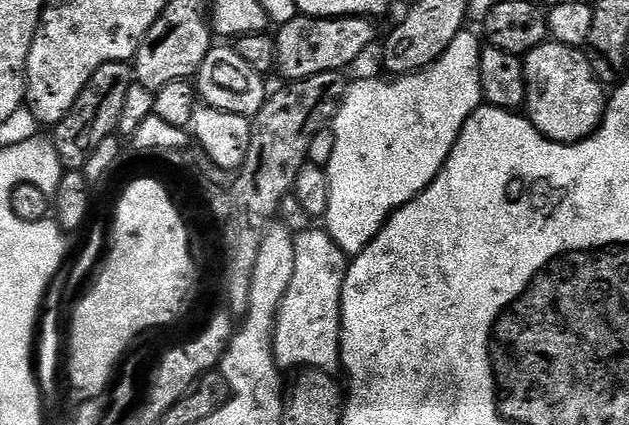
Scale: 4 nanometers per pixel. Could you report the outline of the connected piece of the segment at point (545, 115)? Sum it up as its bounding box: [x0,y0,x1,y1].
[523,41,607,143]

